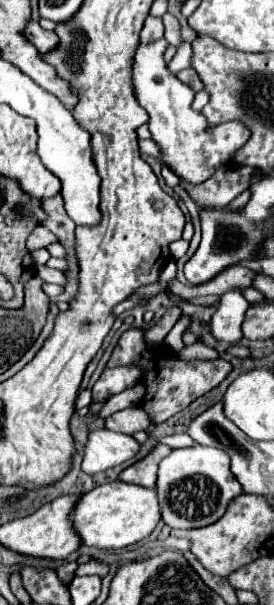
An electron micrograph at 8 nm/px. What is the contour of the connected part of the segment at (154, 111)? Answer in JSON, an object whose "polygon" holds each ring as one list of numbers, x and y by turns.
{"polygon":[[161,38,153,44,139,44,133,62,133,86,137,100,149,112,151,138,163,152,163,162,169,164,177,176,183,176,191,184,205,182,221,164,231,160,231,154,243,146,249,138,249,130,241,122,229,122,225,126,215,126,207,132,207,122,201,112,191,110,193,88,179,82,163,66,163,50,167,40]]}

